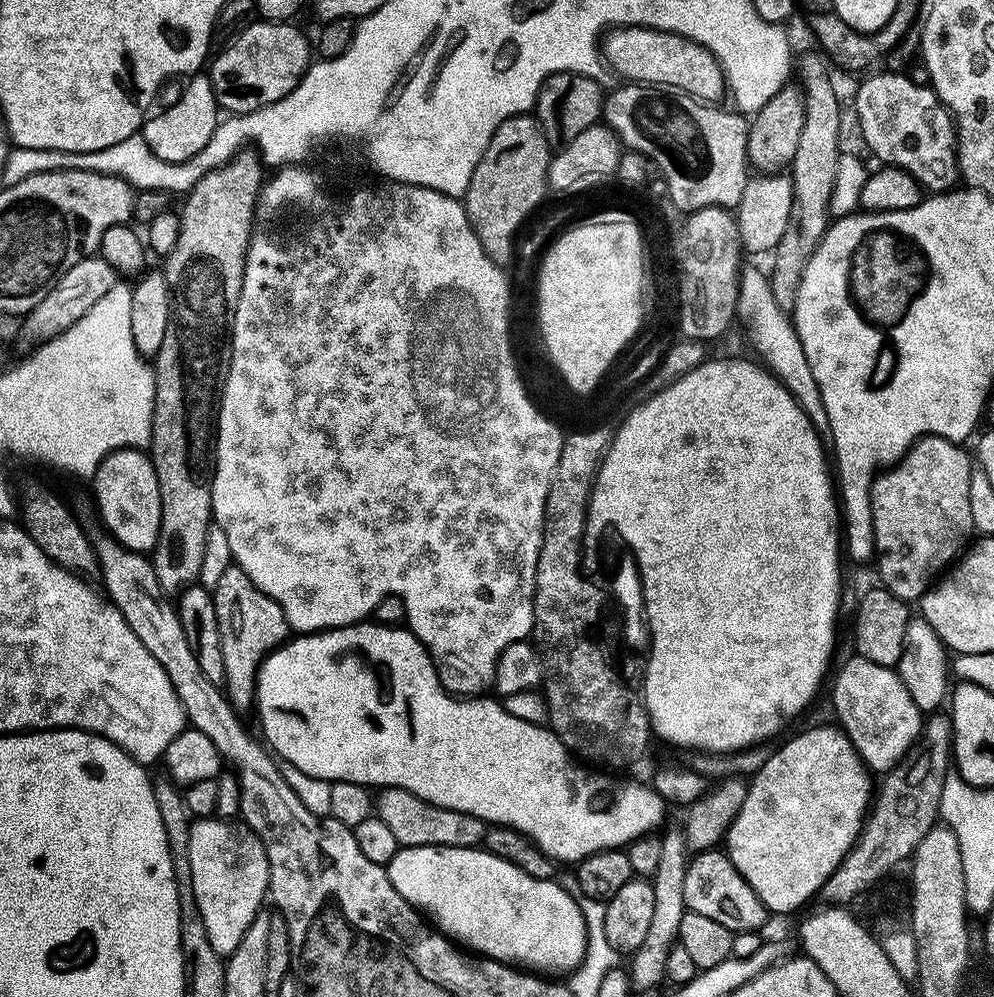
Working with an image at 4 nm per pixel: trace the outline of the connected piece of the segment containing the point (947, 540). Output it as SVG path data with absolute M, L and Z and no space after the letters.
M925 436L923 440L917 440L899 464L888 468L875 480L872 488L875 559L880 562L880 580L884 583L881 585L902 601L919 602L944 572L943 568L948 563L951 565L969 547L968 539L976 532L970 500L974 466L968 462L964 450L949 440Z

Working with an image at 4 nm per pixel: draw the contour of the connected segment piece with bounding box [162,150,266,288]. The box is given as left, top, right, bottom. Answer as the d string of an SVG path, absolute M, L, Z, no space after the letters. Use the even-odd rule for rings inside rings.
M244 150L237 155L235 160L217 168L216 171L208 173L201 177L196 183L196 187L187 193L184 204L184 212L179 213L180 218L180 237L175 252L171 252L166 257L165 268L162 273L168 280L170 288L180 286L178 276L186 276L192 268L192 260L240 260L248 258L248 250L252 247L254 239L254 227L252 223L256 220L256 203L261 203L262 189L266 184L265 165L262 163L259 155L252 150Z

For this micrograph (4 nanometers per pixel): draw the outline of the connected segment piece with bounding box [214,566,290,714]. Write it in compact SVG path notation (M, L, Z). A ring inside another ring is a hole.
M231 566L222 575L214 591L218 610L218 630L222 634L222 655L226 658L226 695L233 708L241 714L253 711L256 702L256 679L260 677L260 666L290 640L288 619L278 606L242 569Z

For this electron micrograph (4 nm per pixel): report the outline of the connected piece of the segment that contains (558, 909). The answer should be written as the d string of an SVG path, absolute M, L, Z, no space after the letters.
M401 848L386 871L394 890L402 894L407 904L427 917L449 940L481 957L496 960L500 964L519 966L524 970L535 970L540 974L572 974L587 954L588 927L580 909L580 900L572 897L566 889L559 888L559 883L530 878L530 874L518 866L492 856L487 850Z

